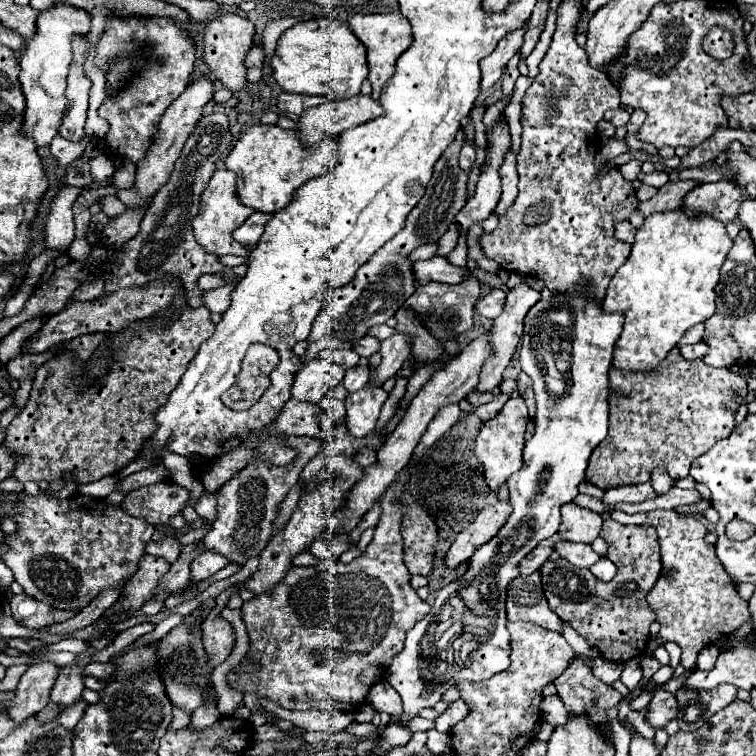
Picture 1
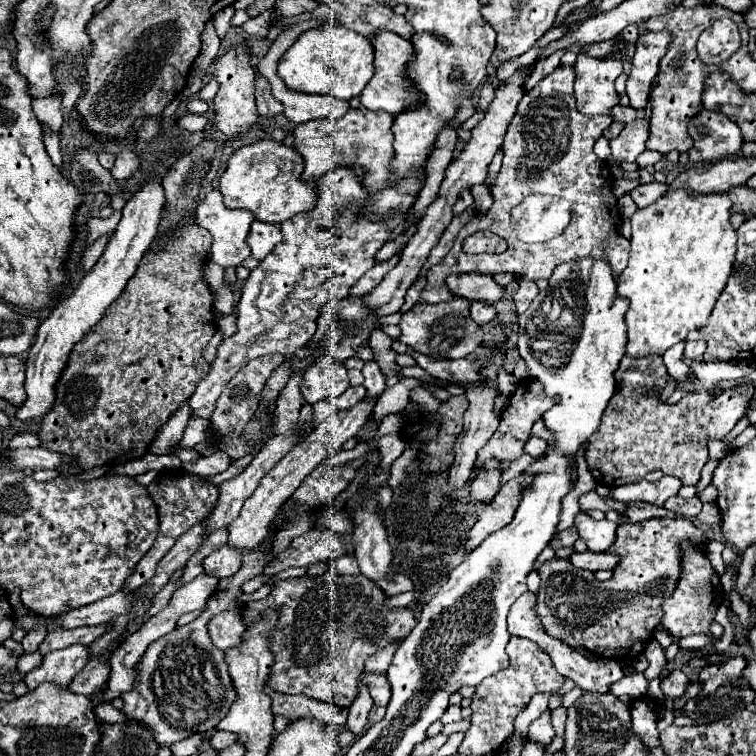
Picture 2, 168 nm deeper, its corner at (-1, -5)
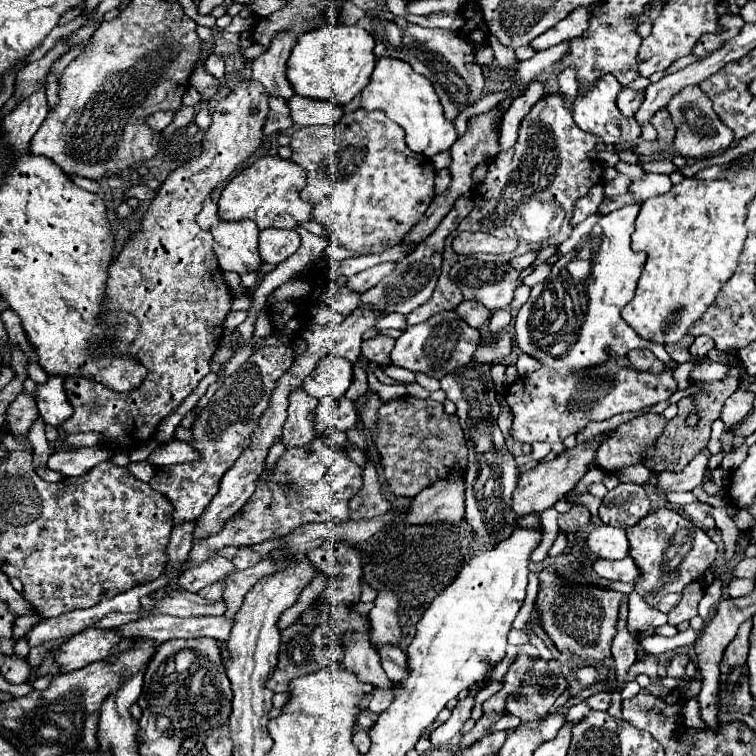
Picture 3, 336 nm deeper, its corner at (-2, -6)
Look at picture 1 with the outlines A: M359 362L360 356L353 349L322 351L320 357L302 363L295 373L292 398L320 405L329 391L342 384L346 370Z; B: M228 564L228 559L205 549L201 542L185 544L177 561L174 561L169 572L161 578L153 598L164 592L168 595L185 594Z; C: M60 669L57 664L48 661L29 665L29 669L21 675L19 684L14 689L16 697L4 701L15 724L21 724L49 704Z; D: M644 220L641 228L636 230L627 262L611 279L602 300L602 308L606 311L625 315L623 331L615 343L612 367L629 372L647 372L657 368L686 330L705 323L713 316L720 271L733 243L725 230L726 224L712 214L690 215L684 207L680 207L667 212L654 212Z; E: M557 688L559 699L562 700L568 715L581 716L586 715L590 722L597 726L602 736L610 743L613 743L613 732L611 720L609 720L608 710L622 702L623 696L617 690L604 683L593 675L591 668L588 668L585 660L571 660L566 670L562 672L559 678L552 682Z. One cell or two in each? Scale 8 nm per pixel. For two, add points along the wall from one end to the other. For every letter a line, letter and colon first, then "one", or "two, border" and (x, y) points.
A: two, border (319, 357), (338, 363), (345, 371)
B: two, border (206, 549), (191, 563), (188, 581), (176, 592)
C: one
D: one
E: one

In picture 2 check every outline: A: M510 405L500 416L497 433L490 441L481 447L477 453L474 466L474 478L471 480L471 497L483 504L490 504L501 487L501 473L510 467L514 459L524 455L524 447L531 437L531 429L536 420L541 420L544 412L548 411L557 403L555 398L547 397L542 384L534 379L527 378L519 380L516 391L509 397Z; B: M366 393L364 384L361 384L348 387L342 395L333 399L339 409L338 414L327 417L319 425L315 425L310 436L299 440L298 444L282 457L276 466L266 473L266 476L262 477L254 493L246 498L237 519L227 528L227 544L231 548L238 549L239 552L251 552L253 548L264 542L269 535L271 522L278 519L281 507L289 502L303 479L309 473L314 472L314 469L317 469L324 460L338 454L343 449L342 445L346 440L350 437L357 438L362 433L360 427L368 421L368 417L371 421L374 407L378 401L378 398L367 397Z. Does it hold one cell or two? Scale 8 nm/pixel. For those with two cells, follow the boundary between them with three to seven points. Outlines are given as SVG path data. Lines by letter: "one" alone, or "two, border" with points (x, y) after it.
A: two, border (501, 472), (500, 463), (498, 461), (491, 461), (474, 473)
B: two, border (365, 396), (352, 406), (339, 410)

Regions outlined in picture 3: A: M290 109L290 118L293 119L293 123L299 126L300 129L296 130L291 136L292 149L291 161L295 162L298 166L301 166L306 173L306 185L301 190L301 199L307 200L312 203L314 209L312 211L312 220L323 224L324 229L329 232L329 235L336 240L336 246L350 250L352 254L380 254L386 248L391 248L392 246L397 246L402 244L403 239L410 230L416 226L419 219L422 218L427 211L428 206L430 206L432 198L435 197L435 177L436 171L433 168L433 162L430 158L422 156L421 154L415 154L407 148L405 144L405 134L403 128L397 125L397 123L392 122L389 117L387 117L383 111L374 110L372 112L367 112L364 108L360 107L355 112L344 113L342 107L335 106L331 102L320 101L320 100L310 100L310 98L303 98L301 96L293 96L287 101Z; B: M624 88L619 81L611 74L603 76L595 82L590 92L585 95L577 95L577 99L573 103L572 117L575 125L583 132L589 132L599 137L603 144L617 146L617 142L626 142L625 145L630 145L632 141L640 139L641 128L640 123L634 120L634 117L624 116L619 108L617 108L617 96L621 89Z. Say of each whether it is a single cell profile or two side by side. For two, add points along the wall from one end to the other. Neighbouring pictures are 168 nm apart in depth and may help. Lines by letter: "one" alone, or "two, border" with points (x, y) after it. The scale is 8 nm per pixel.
A: two, border (344, 113), (337, 121), (331, 124), (313, 124), (300, 127)
B: one

